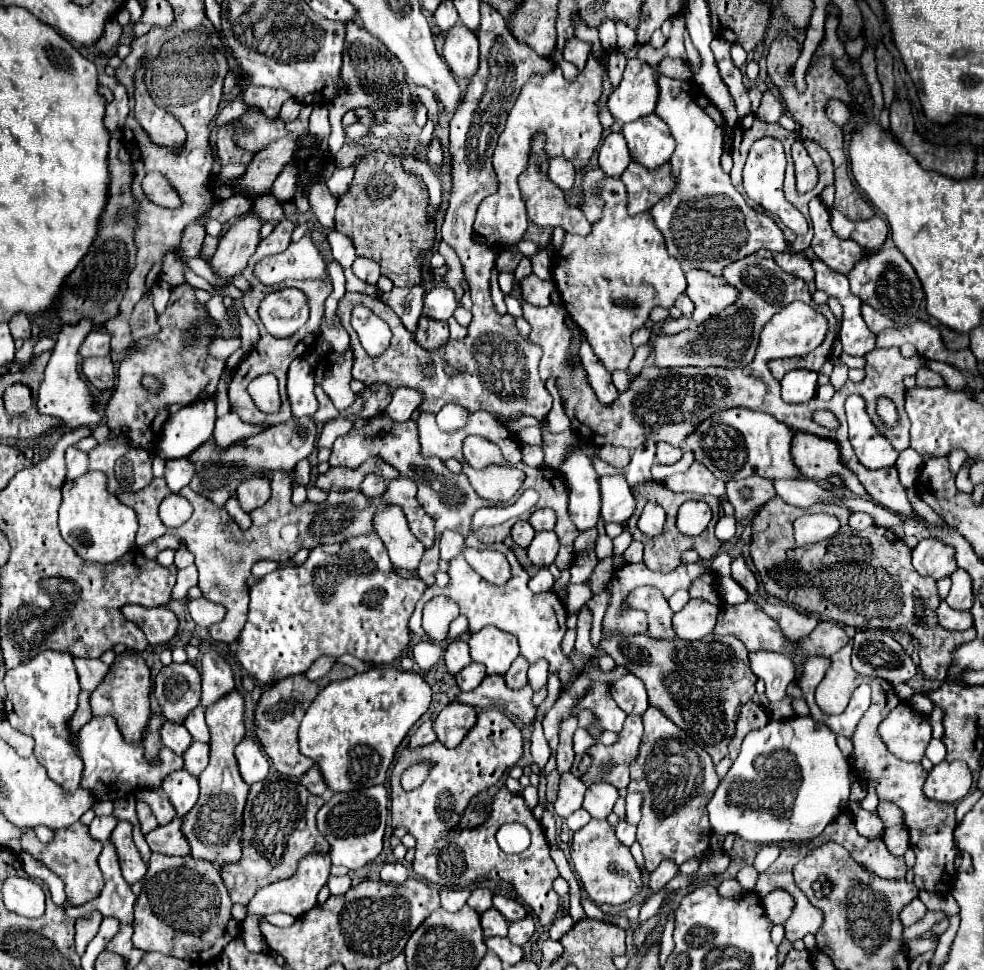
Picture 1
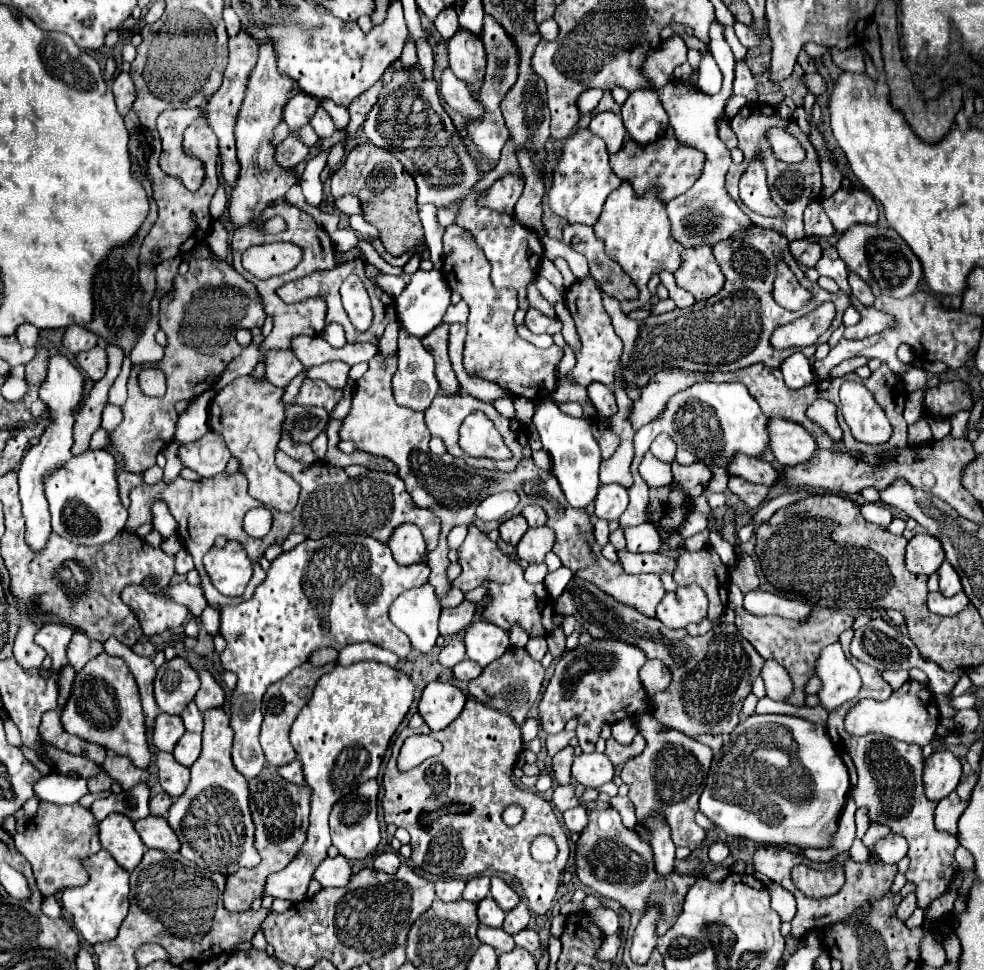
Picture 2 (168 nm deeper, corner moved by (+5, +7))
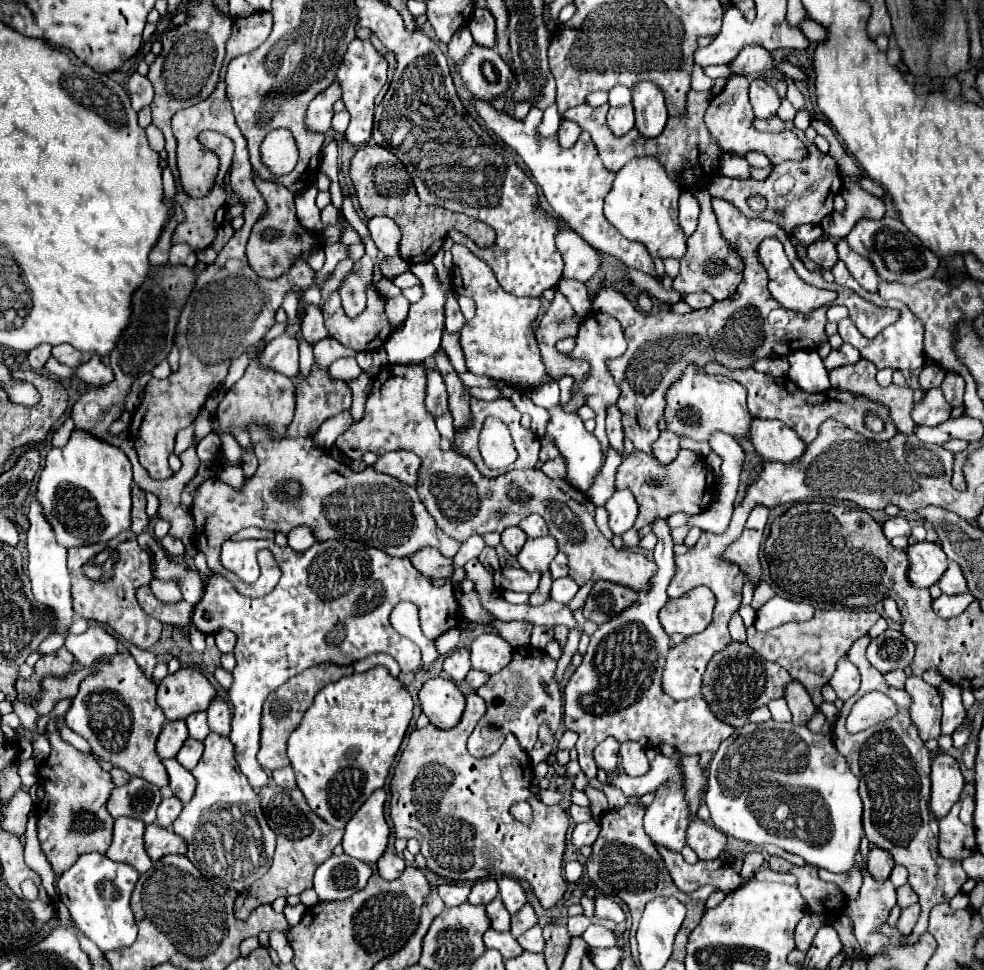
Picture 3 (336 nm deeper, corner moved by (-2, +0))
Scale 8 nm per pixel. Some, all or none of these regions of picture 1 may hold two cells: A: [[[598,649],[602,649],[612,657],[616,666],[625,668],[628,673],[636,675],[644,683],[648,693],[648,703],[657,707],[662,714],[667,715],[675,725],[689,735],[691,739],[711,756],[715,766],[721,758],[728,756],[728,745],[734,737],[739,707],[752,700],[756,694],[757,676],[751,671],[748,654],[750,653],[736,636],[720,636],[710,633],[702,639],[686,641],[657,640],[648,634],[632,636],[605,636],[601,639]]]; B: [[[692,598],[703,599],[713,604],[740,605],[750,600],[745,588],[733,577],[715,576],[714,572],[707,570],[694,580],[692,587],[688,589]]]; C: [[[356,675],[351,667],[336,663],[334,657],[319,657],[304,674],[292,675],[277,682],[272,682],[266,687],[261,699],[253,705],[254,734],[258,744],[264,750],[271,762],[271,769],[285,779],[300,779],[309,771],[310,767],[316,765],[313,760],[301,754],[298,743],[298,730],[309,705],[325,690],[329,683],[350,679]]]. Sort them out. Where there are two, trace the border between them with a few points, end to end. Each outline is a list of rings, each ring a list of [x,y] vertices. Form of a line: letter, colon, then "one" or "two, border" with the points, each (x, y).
A: one
B: two, border (716, 576), (714, 582), (715, 590), (722, 603)
C: two, border (335, 661), (323, 676), (314, 680), (309, 680), (304, 674)

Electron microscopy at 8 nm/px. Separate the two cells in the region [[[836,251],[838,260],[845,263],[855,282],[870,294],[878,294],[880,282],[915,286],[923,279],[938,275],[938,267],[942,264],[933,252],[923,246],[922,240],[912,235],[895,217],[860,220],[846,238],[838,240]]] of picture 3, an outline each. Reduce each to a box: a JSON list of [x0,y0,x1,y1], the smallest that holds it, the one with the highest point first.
[[846,216,940,286],[836,238,880,294]]

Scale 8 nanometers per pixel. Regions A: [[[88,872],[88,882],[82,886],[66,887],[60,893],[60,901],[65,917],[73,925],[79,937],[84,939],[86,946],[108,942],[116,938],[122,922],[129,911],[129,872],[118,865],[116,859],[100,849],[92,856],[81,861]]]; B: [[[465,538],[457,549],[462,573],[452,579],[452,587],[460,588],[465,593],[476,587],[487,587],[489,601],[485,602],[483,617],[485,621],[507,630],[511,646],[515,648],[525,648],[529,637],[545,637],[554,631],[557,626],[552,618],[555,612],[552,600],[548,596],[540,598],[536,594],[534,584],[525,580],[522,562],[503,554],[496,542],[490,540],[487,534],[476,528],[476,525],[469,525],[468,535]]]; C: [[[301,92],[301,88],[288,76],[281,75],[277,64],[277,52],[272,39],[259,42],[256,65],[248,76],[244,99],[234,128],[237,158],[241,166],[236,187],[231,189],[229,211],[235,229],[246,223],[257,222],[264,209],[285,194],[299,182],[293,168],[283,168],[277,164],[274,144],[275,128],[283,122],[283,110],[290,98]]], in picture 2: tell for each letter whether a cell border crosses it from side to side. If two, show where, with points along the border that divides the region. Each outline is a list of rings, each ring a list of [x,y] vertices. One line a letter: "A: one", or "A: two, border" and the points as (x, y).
A: one
B: two, border (507, 630), (513, 625), (519, 625), (529, 636)
C: one

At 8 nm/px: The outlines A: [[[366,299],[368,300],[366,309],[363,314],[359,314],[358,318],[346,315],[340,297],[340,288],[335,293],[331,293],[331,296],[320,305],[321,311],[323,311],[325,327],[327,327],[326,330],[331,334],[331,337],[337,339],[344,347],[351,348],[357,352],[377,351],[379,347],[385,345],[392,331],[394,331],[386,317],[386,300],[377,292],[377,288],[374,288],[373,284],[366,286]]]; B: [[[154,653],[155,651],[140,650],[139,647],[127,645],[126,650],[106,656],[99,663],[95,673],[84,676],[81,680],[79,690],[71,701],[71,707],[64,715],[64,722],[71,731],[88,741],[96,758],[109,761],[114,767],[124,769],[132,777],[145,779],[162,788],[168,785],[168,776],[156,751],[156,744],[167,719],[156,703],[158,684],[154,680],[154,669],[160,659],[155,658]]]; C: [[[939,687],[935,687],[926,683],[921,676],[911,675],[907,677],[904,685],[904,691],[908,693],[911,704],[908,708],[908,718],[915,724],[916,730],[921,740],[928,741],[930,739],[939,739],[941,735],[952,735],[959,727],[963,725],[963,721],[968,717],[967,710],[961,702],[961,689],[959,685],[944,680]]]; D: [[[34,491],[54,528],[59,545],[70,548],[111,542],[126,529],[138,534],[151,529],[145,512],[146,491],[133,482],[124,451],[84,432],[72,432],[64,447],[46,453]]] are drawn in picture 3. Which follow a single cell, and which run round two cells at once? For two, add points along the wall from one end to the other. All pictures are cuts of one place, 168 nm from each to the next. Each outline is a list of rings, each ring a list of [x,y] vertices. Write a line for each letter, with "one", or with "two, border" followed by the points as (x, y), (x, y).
A: one
B: two, border (127, 650), (143, 675), (147, 679), (153, 680)
C: two, border (938, 688), (938, 693), (941, 697), (940, 731), (942, 734)
D: two, border (133, 483), (130, 494), (130, 528)

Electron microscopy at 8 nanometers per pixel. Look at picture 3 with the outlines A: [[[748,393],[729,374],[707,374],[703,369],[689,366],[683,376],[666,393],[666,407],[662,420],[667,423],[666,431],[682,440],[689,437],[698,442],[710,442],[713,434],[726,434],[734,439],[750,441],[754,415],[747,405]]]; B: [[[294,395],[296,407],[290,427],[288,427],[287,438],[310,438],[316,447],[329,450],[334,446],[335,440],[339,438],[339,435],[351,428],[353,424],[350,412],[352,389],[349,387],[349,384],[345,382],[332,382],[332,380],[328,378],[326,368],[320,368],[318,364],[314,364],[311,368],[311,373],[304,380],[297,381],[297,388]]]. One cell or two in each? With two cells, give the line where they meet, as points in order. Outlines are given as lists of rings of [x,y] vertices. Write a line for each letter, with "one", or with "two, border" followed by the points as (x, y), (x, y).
A: one
B: two, border (349, 411), (346, 410), (325, 419), (315, 429), (310, 438)

